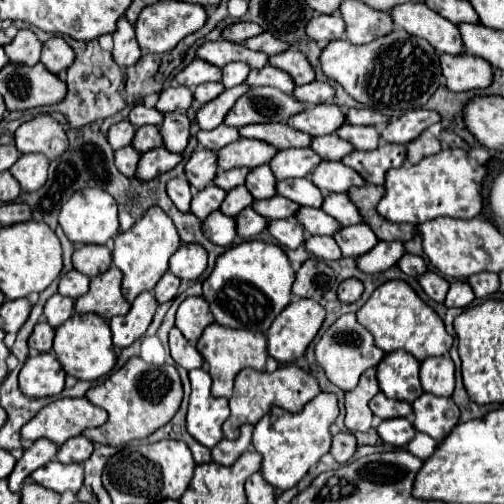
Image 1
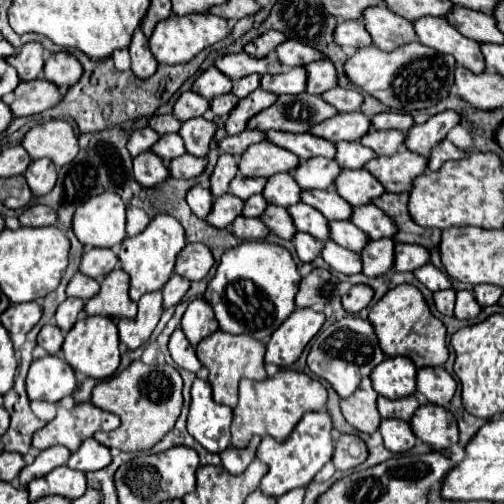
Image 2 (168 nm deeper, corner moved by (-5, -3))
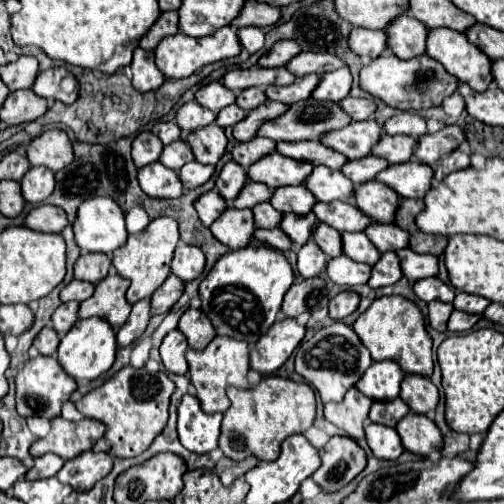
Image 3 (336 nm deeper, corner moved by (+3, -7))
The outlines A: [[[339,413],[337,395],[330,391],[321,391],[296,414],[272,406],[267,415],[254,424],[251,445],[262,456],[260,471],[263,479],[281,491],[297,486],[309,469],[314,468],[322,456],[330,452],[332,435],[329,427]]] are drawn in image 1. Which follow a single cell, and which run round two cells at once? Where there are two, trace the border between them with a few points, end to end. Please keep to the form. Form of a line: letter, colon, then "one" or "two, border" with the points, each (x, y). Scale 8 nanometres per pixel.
A: one

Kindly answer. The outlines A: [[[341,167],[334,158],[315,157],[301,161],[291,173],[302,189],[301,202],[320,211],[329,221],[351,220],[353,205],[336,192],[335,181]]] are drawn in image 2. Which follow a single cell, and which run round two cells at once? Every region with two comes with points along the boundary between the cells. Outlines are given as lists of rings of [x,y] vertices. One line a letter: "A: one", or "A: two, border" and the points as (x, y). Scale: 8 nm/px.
A: two, border (333, 187), (329, 189), (302, 190)

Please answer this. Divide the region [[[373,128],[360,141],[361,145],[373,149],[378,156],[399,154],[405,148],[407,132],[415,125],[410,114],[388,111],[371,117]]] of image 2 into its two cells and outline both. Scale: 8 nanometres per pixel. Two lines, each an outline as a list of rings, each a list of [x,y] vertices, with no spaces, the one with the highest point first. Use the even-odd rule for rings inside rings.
[[[388,111],[371,117],[373,128],[379,130],[400,130],[407,133],[415,125],[410,114]]]
[[[371,128],[360,144],[373,149],[378,156],[392,156],[399,154],[400,150],[405,148],[406,138],[407,133],[404,131]]]

